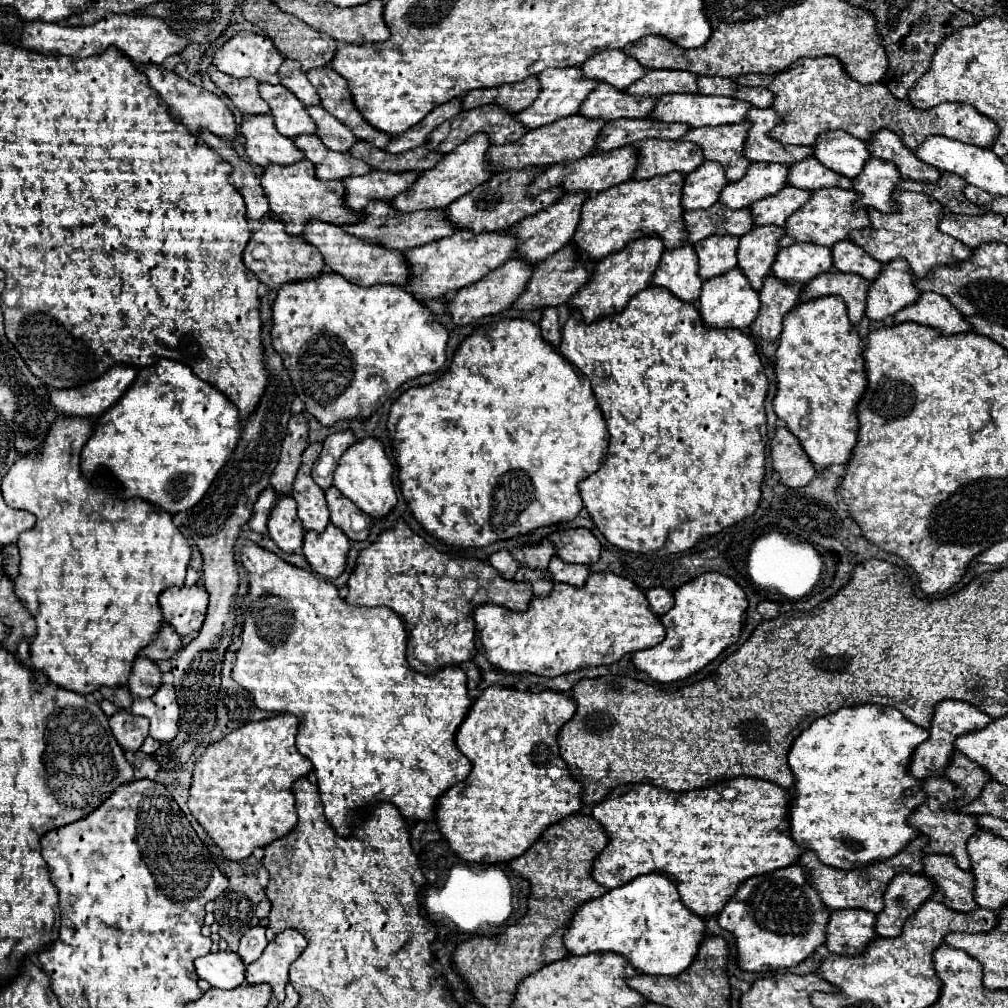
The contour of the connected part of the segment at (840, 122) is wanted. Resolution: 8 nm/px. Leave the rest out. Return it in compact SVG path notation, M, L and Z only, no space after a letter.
M833 56L801 58L779 74L745 74L737 76L735 82L741 86L763 86L773 92L775 100L771 108L777 110L781 122L769 132L769 138L781 144L811 146L817 134L825 130L845 130L859 140L869 140L877 130L889 128L909 150L917 150L917 146L931 134L977 146L991 146L993 138L997 136L997 124L969 104L945 102L929 110L917 110L909 100L893 98L893 94L889 94L889 90L885 90L881 84L865 86L855 82L845 74L841 62Z

